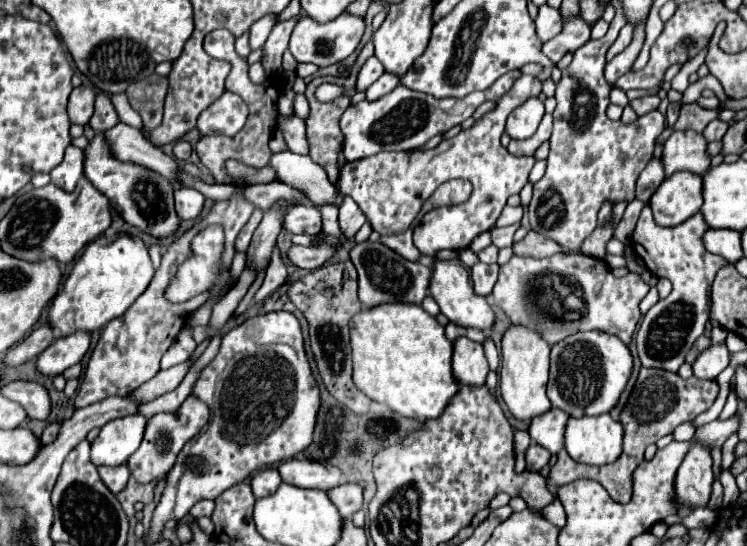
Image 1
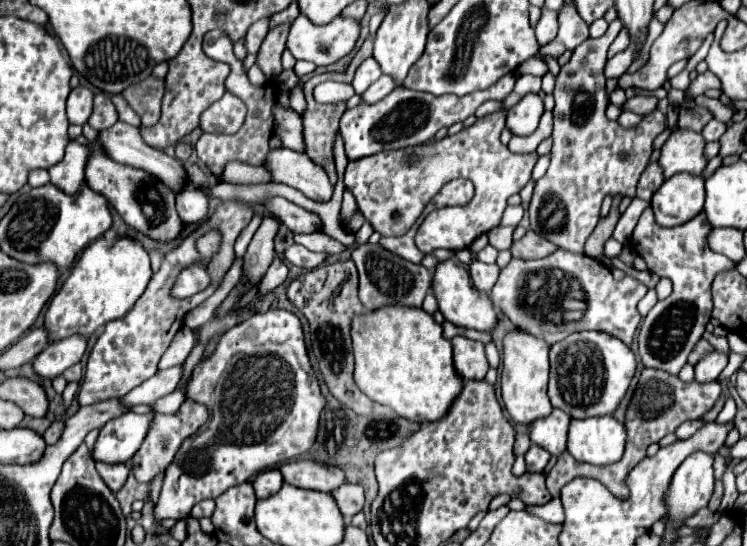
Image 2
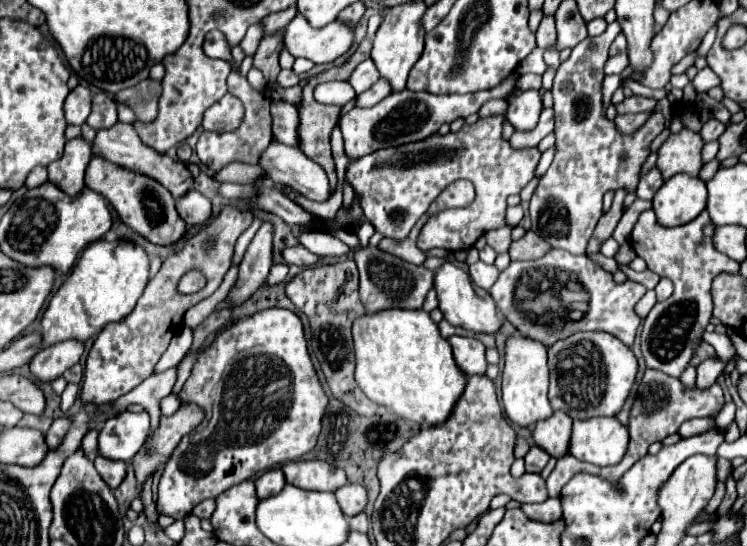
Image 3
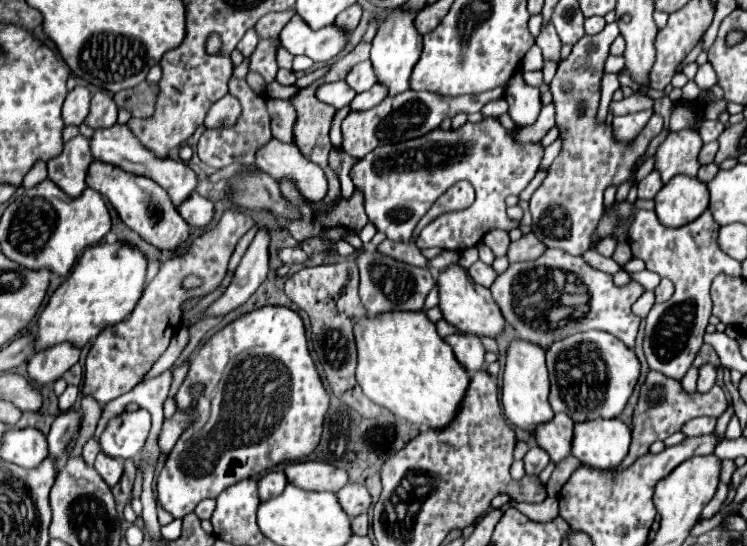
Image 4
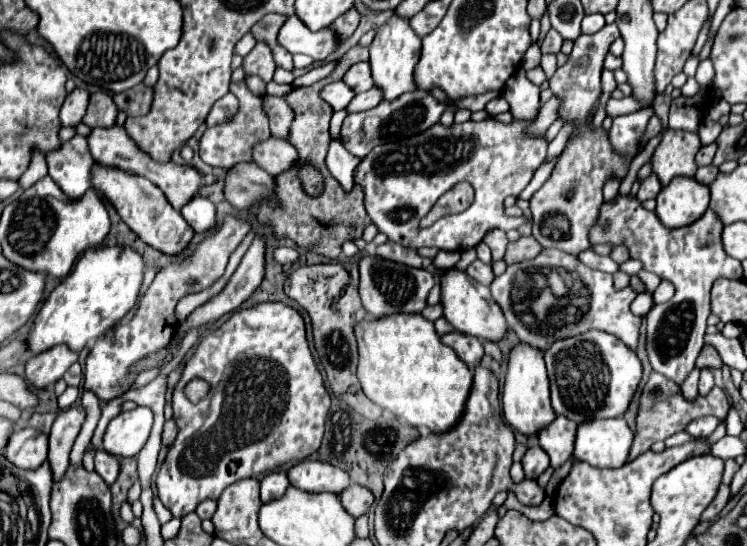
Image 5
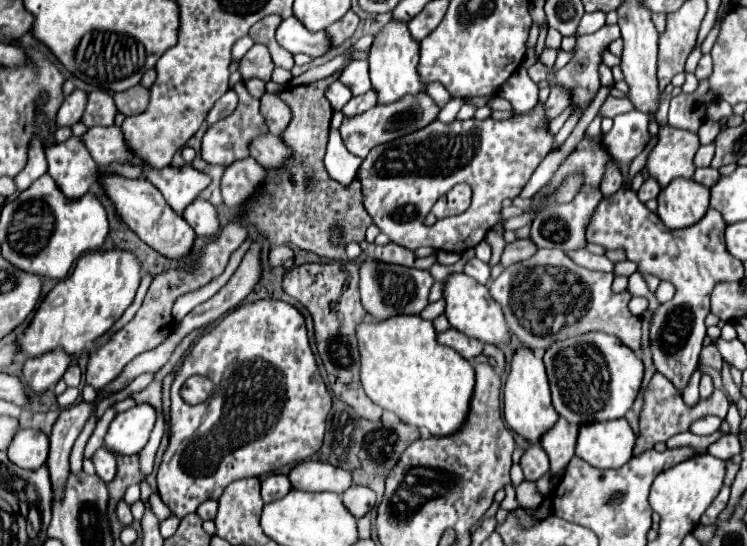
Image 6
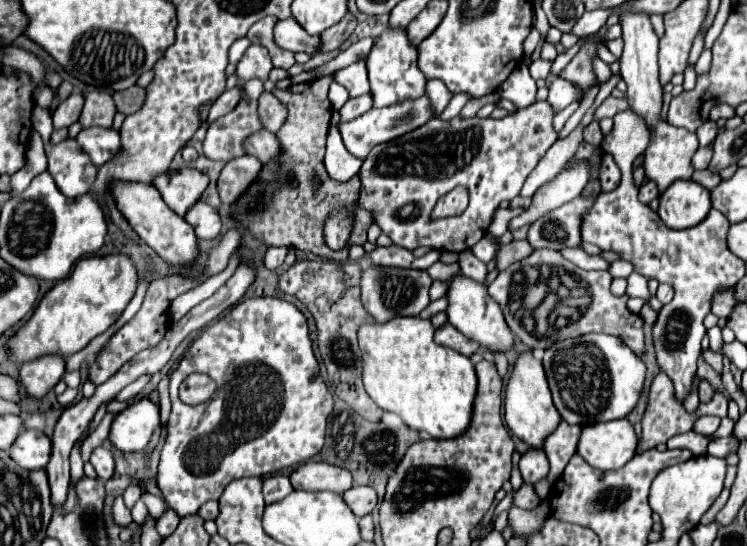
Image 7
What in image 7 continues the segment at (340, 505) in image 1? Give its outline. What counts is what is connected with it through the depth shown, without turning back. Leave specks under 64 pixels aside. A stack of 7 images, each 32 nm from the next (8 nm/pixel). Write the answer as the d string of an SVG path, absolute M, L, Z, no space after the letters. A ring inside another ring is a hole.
M352 486L350 490L346 490L342 494L344 502L348 504L348 508L356 514L356 516L366 516L374 510L376 506L376 492L370 486Z

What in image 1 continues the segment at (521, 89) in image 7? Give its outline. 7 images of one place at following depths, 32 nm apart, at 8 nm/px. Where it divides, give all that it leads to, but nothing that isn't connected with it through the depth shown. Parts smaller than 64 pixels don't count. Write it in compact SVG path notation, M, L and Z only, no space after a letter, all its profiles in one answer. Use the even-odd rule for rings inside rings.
M530 98L520 108L516 108L506 122L506 134L512 140L526 140L536 130L544 116L544 102L540 98Z

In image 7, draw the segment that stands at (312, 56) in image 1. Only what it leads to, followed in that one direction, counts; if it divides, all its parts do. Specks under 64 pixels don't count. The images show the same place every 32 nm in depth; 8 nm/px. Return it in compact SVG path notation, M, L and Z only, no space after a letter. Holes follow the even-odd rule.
M286 18L280 20L274 28L274 40L280 48L290 50L290 52L306 52L310 56L320 52L320 36L310 36L308 32L304 32L304 28L294 20L294 18Z

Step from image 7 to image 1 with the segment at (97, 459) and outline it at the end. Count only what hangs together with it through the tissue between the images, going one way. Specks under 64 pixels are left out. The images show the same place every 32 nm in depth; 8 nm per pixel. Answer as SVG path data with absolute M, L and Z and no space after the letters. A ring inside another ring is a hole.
M120 466L120 468L98 468L98 474L102 478L102 482L106 484L106 488L114 494L118 494L120 490L124 490L128 478L130 478L130 472L126 466Z

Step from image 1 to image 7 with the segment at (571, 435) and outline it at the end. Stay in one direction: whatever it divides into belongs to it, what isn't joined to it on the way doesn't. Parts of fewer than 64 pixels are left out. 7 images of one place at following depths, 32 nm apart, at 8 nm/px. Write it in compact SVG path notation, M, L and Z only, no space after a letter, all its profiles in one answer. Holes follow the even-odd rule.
M626 418L584 426L578 450L590 466L598 470L618 470L636 452L636 434Z

